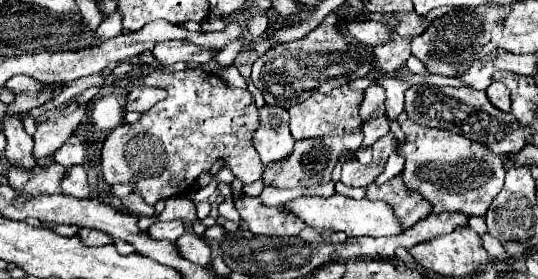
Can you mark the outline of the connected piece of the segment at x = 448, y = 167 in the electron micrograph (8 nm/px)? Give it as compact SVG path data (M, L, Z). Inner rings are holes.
M411 120L403 122L403 132L407 142L399 148L399 152L407 160L401 172L405 184L429 200L435 214L465 212L467 216L485 216L491 200L503 188L503 160L483 148L483 144L475 144L465 136L455 136L437 128L423 128Z

